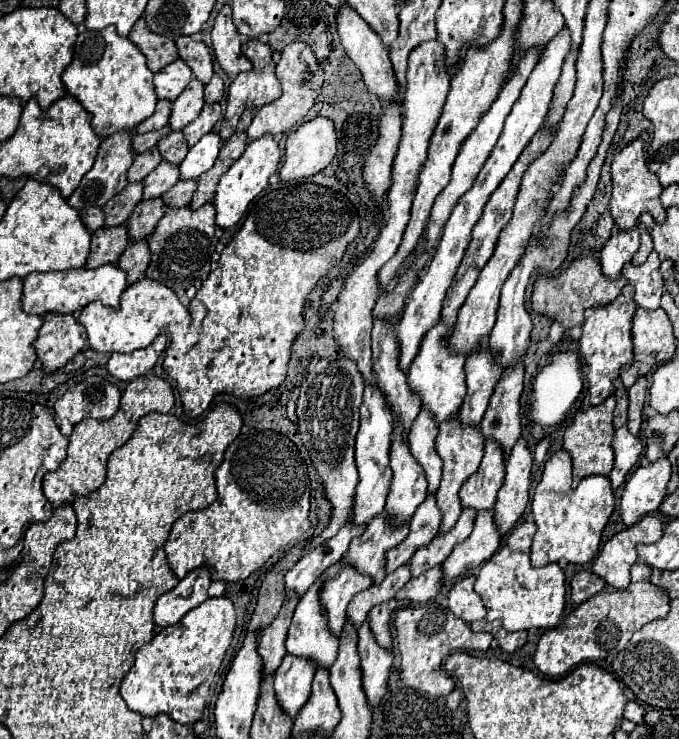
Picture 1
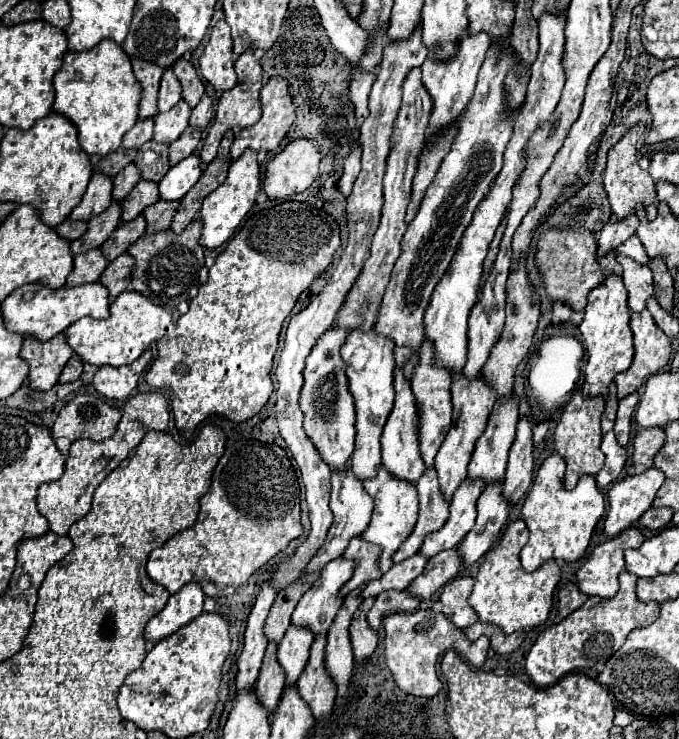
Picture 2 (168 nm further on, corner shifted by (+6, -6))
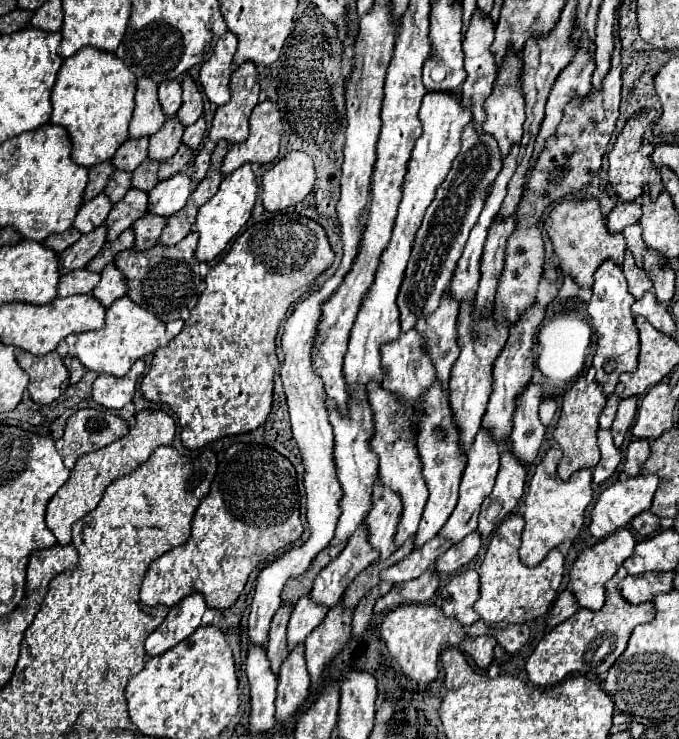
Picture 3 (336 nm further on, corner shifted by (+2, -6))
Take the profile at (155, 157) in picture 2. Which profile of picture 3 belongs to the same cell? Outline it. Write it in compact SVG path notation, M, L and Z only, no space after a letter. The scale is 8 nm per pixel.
M146 159L146 161L140 165L140 169L136 169L136 171L132 173L132 187L148 193L148 191L158 183L158 179L156 179L158 165L160 165L158 161Z

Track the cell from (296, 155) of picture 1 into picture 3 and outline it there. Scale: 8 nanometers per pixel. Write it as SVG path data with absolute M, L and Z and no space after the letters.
M292 151L262 175L262 205L266 211L282 211L300 203L314 185L312 159L302 151Z

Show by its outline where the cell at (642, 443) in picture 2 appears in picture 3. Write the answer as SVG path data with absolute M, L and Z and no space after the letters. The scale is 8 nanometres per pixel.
M632 441L626 449L626 457L624 457L624 465L622 465L622 471L628 475L628 477L636 477L640 473L640 467L646 463L650 455L650 443L648 441Z

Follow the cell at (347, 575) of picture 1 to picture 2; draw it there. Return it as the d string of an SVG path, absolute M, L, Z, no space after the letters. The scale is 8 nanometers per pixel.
M354 537L350 541L350 545L344 551L344 559L354 561L356 569L352 573L352 579L348 579L346 585L340 589L340 597L346 597L350 591L368 585L370 581L382 575L378 569L378 555L380 555L380 547L366 543L360 537Z

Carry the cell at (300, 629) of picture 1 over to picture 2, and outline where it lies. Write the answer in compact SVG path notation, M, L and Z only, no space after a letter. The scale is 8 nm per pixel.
M344 557L330 561L322 569L316 583L298 601L292 613L292 625L312 629L314 635L326 635L342 605L338 591L344 581L352 577L352 567L354 563L344 561Z

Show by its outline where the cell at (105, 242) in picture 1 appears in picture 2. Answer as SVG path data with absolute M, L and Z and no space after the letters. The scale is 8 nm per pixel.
M90 249L88 253L80 253L74 257L74 269L68 275L66 287L82 285L82 283L94 283L100 279L108 265L108 259L100 249Z

